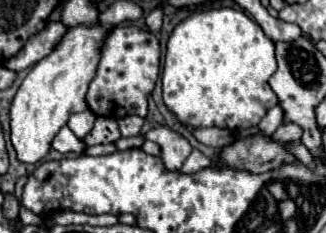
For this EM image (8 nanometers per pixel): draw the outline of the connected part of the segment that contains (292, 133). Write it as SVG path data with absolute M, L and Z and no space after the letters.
M282 123L271 139L277 142L300 140L302 132L302 129L294 123Z

